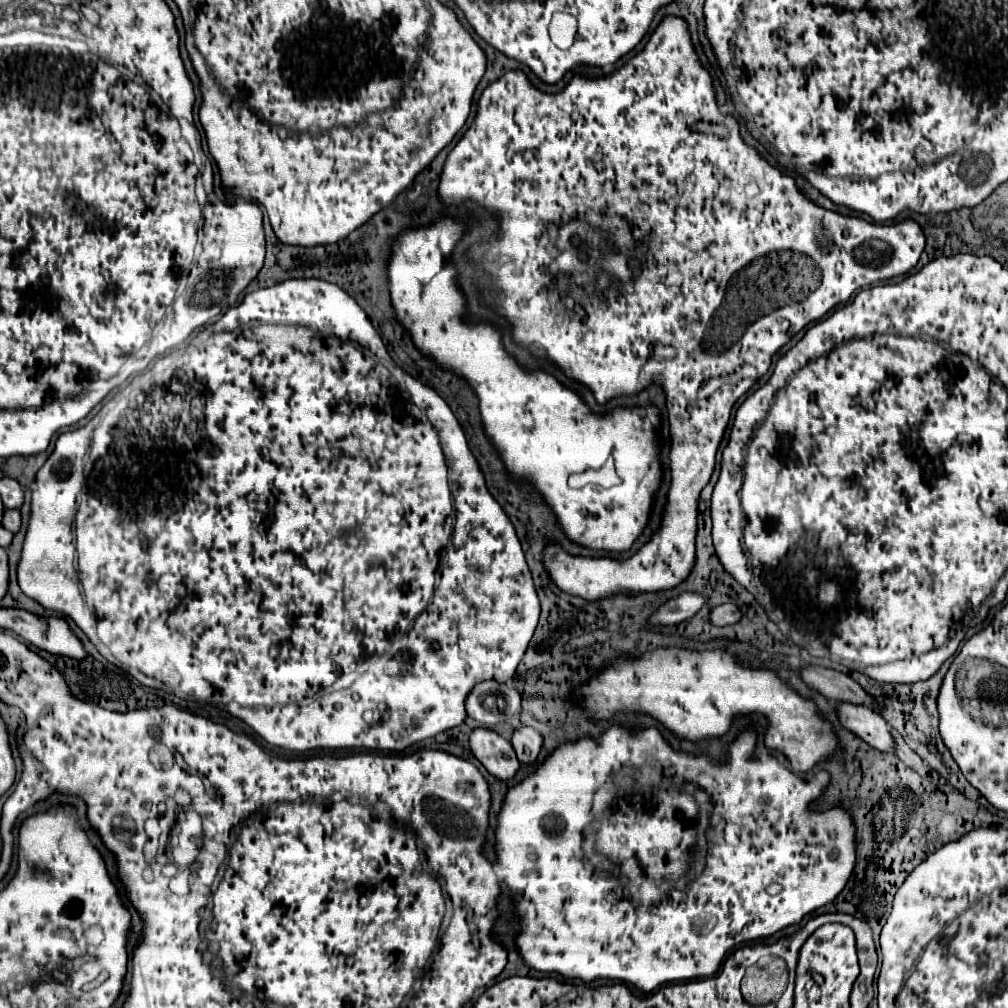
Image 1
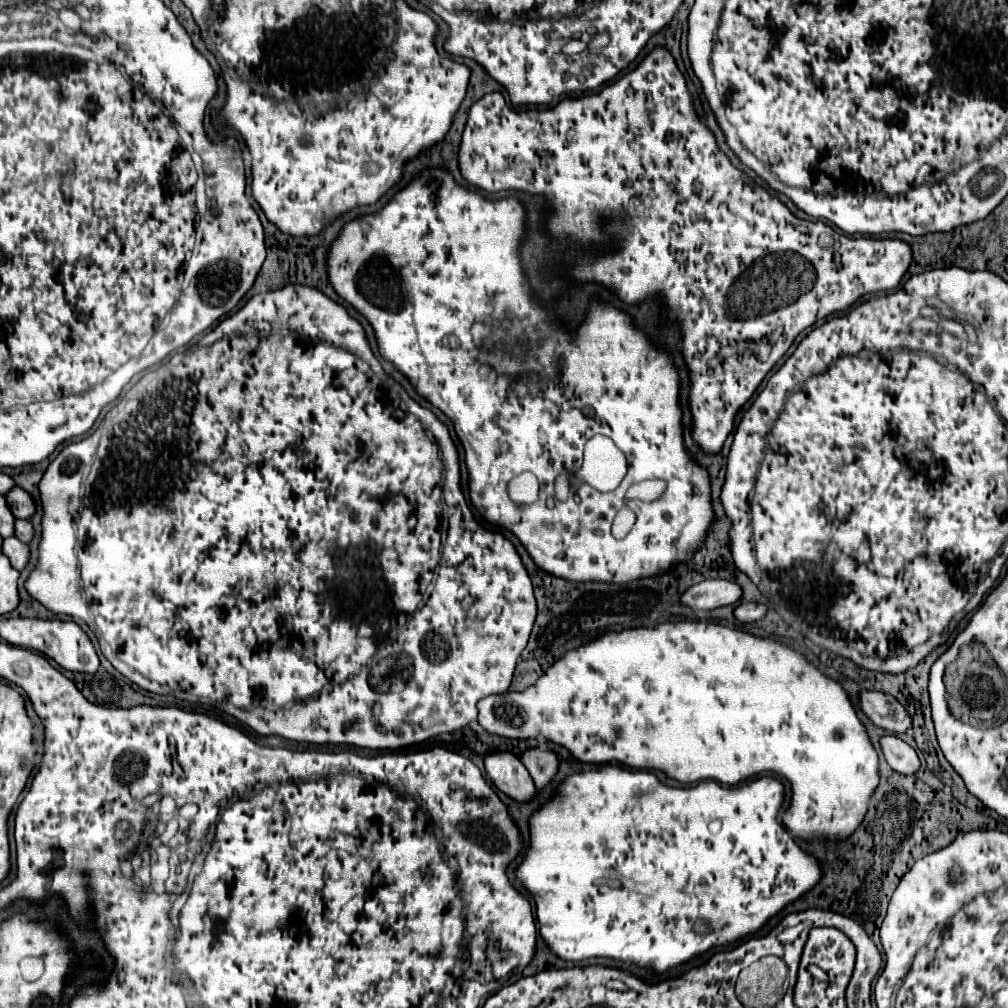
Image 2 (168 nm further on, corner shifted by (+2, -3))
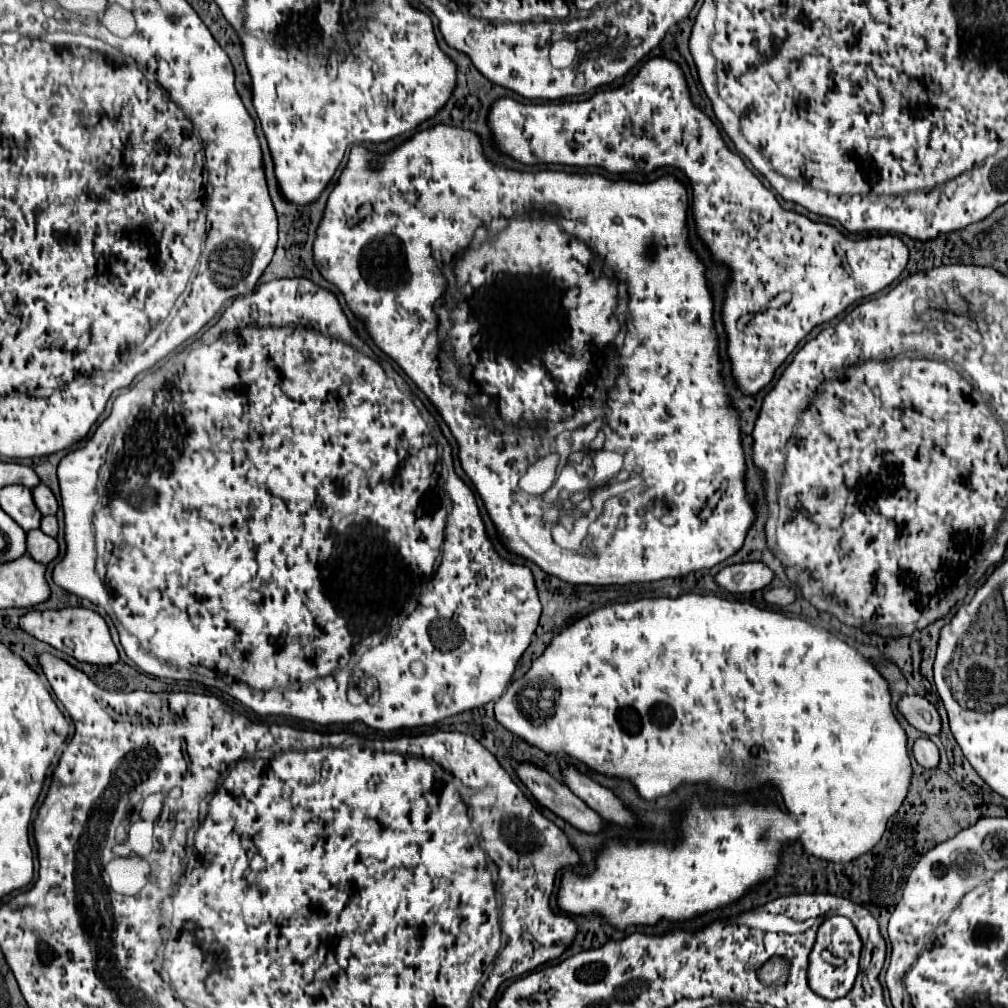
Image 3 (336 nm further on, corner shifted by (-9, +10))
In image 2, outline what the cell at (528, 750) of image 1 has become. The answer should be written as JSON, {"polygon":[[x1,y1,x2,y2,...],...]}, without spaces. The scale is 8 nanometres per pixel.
{"polygon":[[540,747,526,749,520,755,520,759,522,759,524,767,528,769,528,773,534,779,534,785,538,789,546,787,558,769,558,757,548,749,540,749]]}

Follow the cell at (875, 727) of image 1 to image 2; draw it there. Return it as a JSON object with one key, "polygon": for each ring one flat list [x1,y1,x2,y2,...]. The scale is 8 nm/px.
{"polygon":[[882,735,880,737,880,749,882,749,888,765,894,771,906,773,906,775,912,775,918,771,920,761,918,761,916,751,908,743,898,739,896,735]]}

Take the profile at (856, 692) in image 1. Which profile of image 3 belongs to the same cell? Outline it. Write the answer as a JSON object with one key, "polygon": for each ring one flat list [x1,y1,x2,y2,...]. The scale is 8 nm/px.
{"polygon":[[907,694,899,700,899,712,909,720,911,726,915,726,919,732,927,736,939,736,941,734,941,716,937,708,917,694]]}

